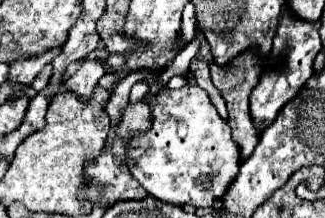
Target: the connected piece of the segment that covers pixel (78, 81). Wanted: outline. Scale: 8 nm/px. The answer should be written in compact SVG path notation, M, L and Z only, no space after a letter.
M84 60L82 66L66 80L66 90L76 92L80 98L90 98L92 90L96 88L98 80L106 74L104 64L96 62L96 60Z

